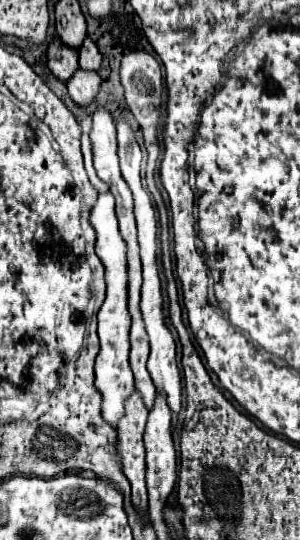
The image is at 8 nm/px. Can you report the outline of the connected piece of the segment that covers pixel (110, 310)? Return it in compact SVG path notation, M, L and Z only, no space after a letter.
M110 192L98 194L90 210L90 224L96 230L96 254L104 264L106 270L106 300L98 310L98 338L100 338L100 352L96 356L96 380L94 386L102 394L102 418L116 428L118 420L124 416L124 402L134 392L134 376L128 362L130 342L130 314L128 314L128 266L126 266L126 244L118 232L118 220L114 214L114 196Z

